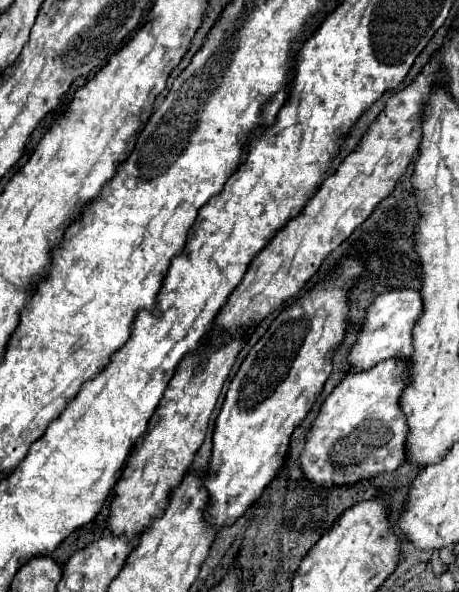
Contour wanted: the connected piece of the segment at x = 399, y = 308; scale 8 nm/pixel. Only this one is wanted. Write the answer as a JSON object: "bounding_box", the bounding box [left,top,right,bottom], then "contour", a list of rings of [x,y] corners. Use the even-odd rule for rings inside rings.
{"bounding_box":[348,289,422,371],"contour":[[[396,289],[378,295],[366,309],[366,317],[362,321],[360,331],[356,333],[356,341],[348,353],[350,371],[368,371],[376,363],[386,359],[408,359],[412,355],[412,327],[422,313],[422,299],[418,291],[412,289]]]}

